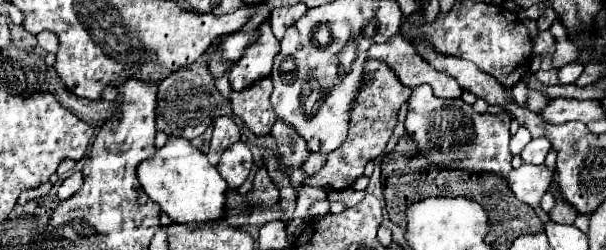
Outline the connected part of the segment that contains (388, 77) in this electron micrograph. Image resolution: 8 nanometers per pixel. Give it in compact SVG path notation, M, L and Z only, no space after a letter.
M379 61L377 71L365 71L365 89L361 89L357 101L355 101L355 111L351 111L351 131L347 135L347 141L335 149L333 153L327 155L325 167L315 173L313 177L307 177L307 185L311 187L323 187L327 191L341 191L347 189L363 175L363 169L369 161L379 157L385 151L385 145L397 125L397 113L401 105L409 99L411 89L407 89L397 75L391 71L391 67L385 61Z

